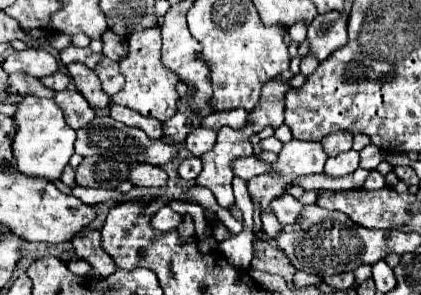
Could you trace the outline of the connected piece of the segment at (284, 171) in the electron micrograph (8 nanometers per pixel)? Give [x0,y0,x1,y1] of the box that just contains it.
[248,139,328,213]

